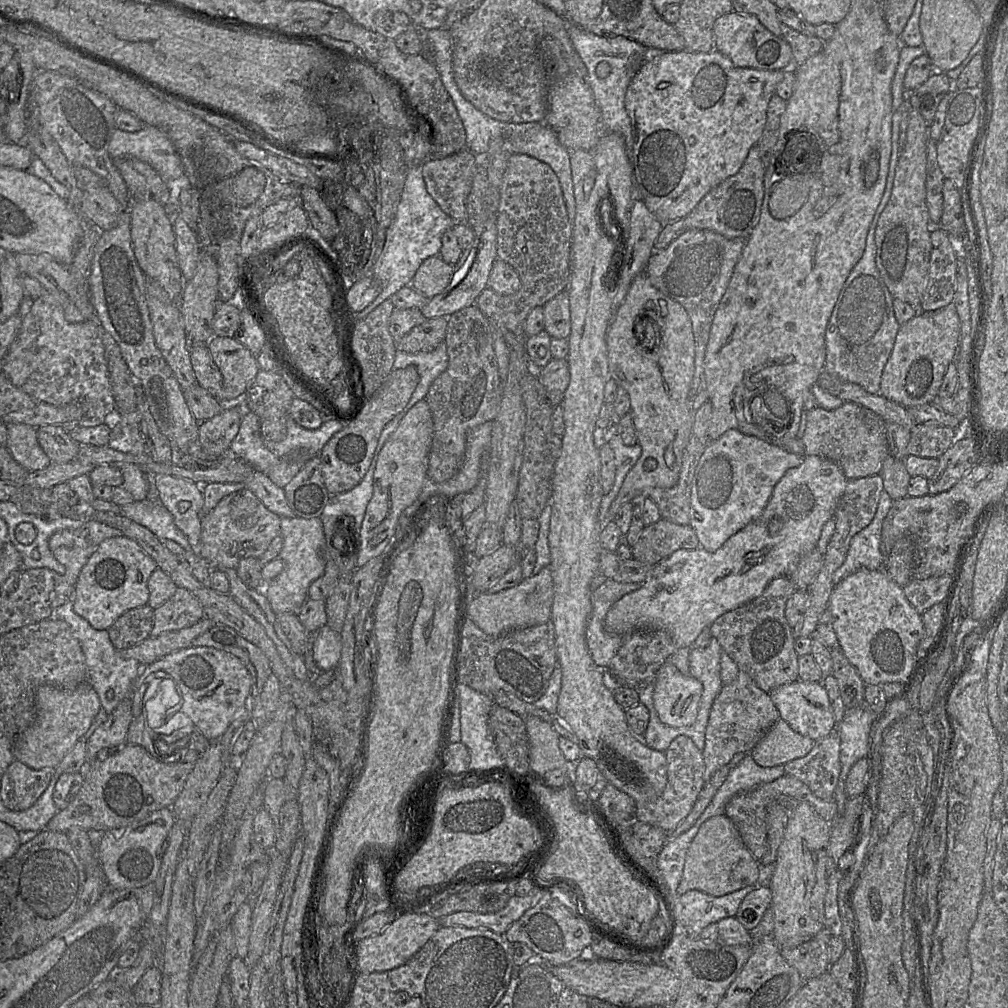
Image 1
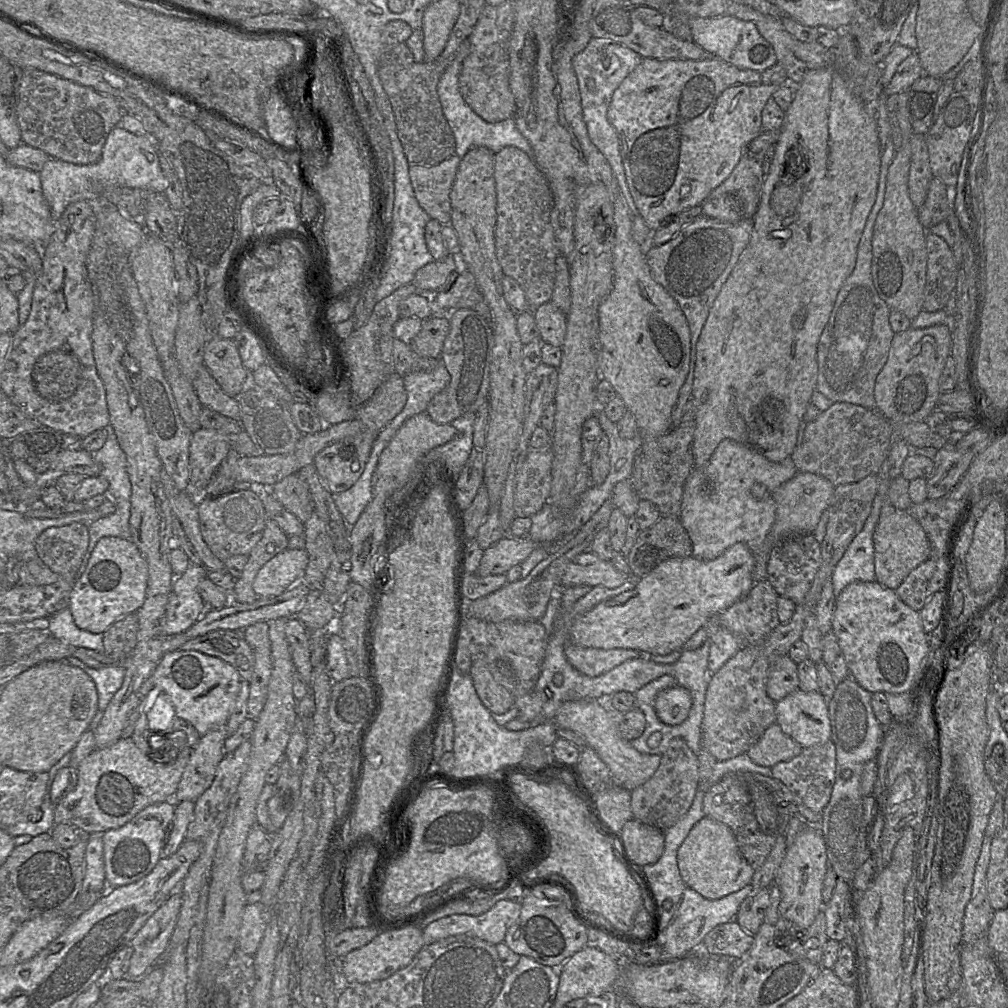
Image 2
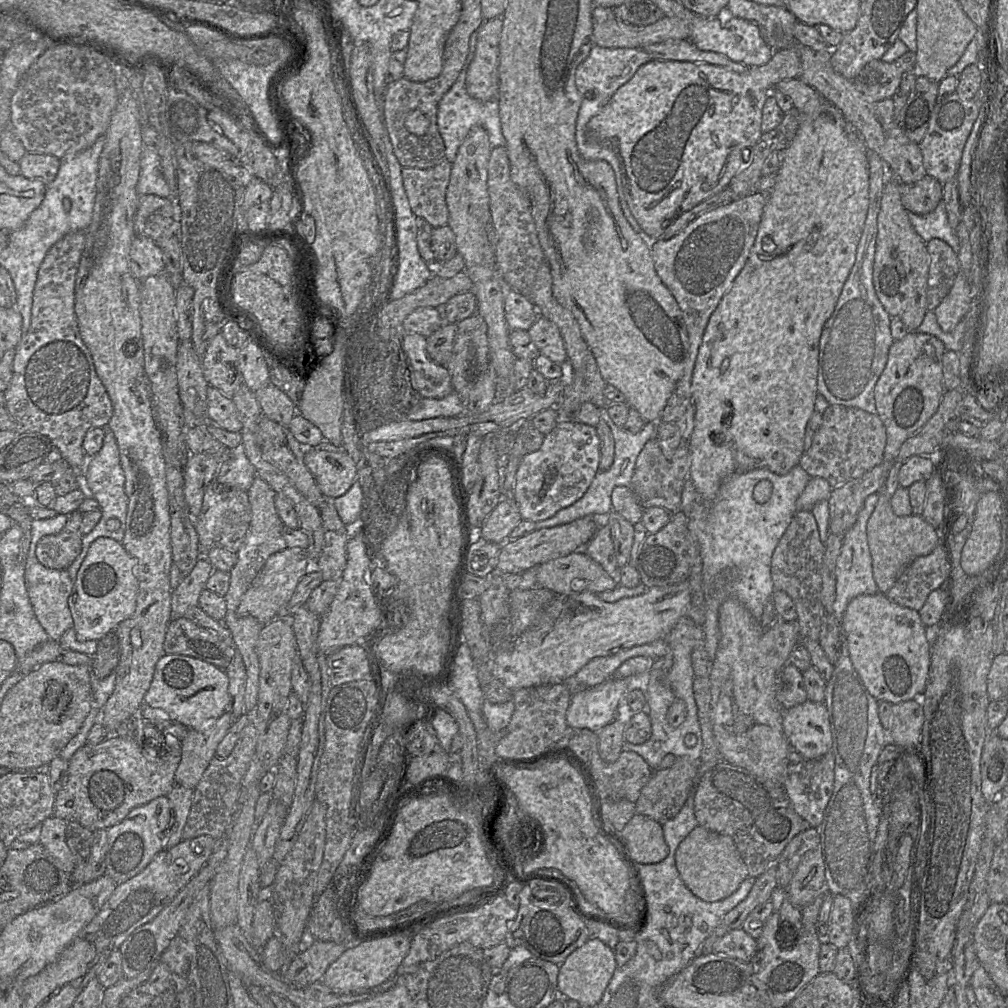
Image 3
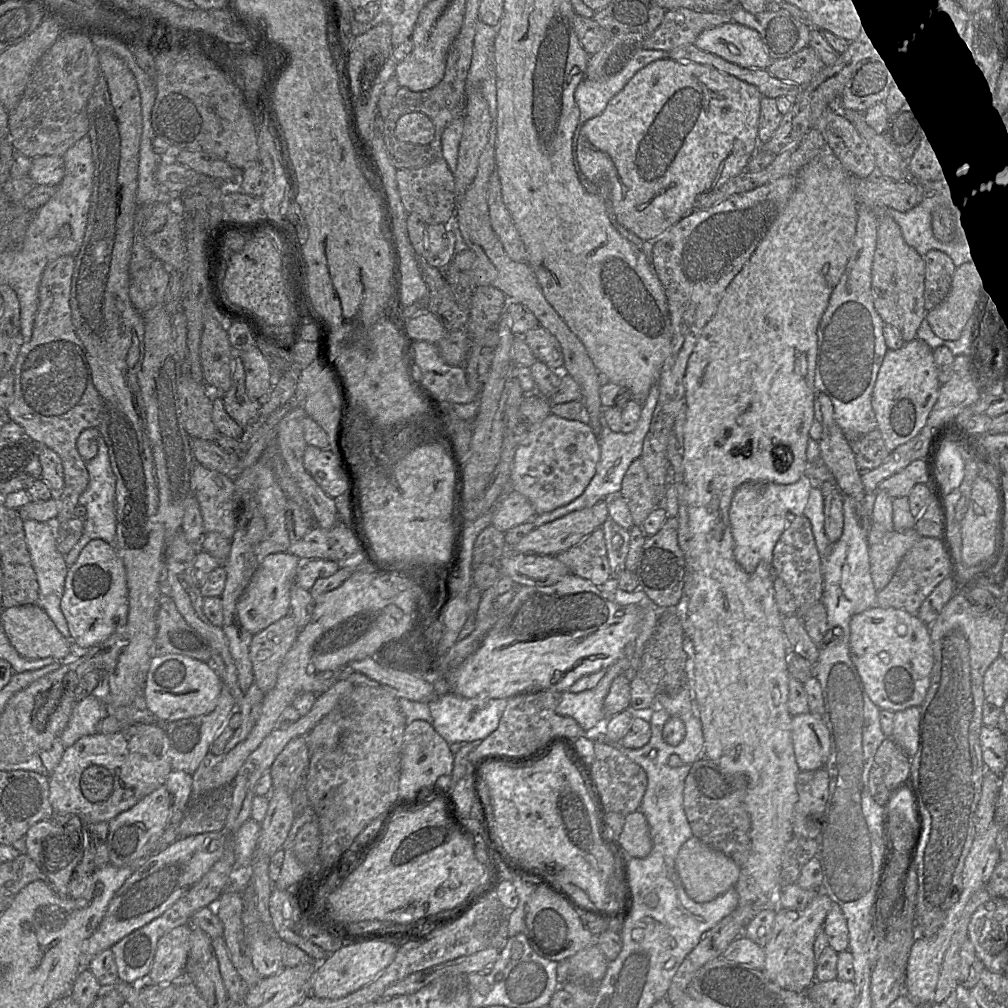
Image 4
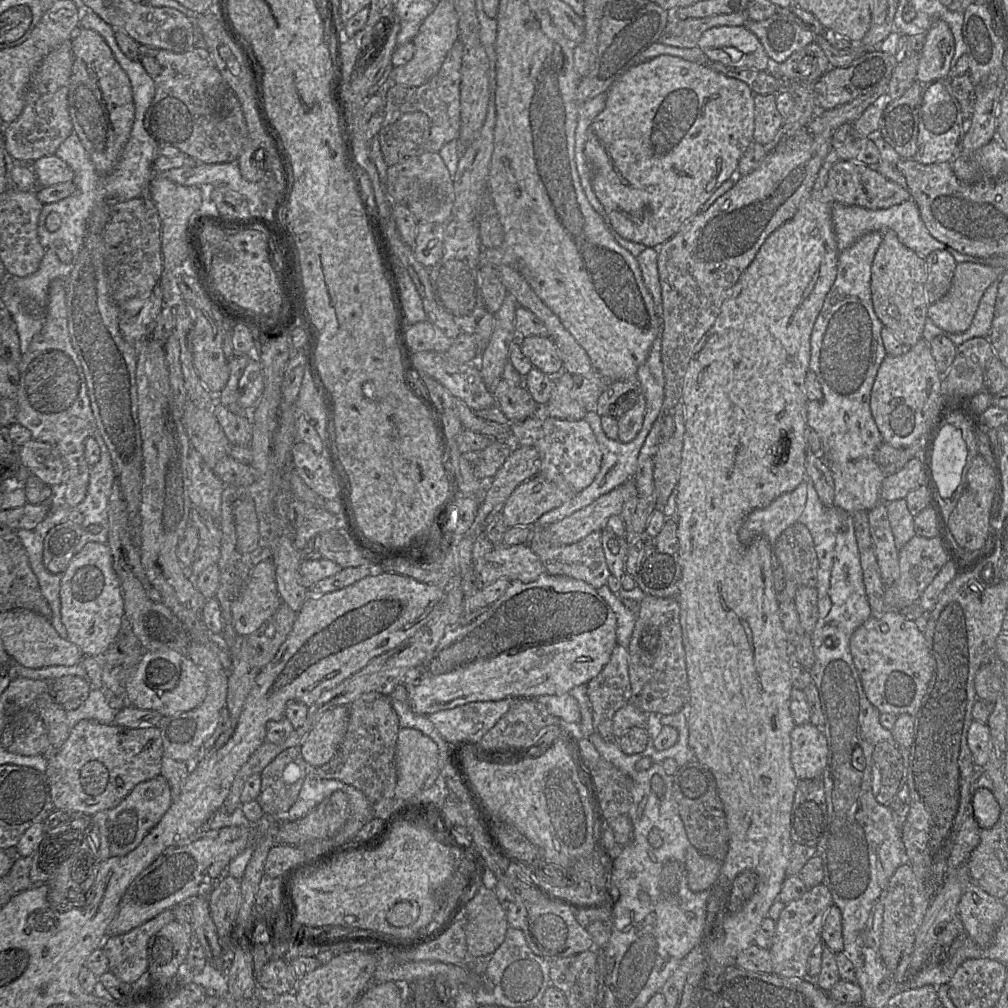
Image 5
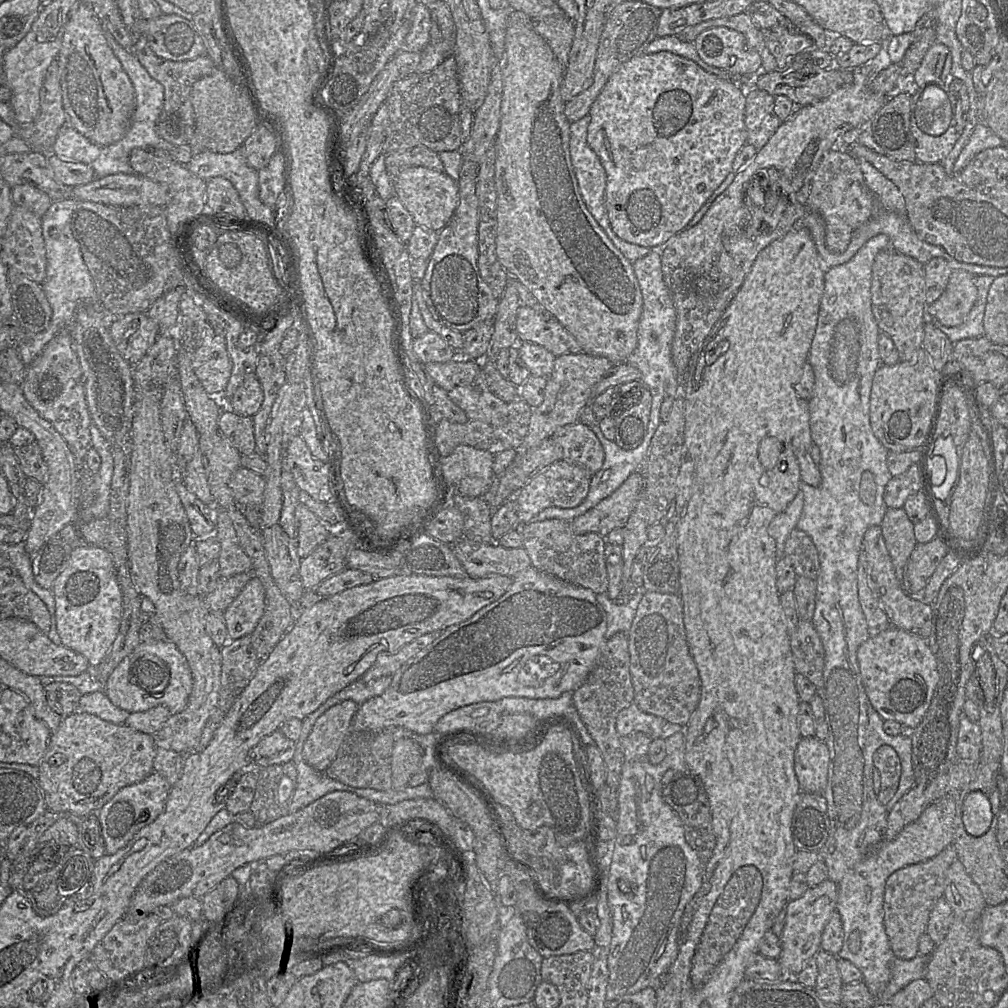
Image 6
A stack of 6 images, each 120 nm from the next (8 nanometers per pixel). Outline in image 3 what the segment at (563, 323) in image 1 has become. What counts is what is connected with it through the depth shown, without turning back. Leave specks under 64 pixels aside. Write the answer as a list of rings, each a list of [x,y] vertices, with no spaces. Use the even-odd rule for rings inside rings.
[[[539,316],[528,330],[531,340],[538,348],[540,355],[548,357],[558,364],[565,364],[567,352],[558,327],[550,320]]]

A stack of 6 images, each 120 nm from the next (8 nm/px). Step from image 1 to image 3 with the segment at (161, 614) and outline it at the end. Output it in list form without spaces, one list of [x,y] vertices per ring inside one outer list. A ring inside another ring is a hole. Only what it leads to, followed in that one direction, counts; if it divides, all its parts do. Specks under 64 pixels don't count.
[[[202,555],[191,572],[172,591],[172,619],[186,617],[188,610],[199,606],[199,597],[213,571],[212,563]]]

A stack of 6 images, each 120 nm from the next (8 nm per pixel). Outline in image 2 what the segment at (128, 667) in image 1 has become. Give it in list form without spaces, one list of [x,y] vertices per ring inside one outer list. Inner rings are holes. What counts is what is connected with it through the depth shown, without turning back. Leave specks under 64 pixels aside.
[[[70,607],[61,609],[47,618],[48,632],[65,643],[103,652],[103,633],[92,633],[77,627]],[[70,657],[65,660],[70,665],[81,668],[94,681],[98,693],[98,708],[104,711],[109,702],[120,689],[125,676],[124,667],[92,668],[81,660]]]

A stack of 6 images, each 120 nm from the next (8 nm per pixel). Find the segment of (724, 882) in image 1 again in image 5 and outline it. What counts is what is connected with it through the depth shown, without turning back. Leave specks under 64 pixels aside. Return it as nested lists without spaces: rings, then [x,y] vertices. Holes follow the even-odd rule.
[[[692,844],[686,851],[688,887],[693,892],[710,889],[718,879],[721,862],[701,854]]]

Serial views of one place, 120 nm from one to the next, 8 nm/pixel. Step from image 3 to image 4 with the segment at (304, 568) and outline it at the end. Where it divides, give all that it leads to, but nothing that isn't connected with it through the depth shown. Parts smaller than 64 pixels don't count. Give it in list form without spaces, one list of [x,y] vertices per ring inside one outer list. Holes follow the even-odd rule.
[[[289,552],[272,553],[263,559],[237,603],[238,618],[246,630],[259,633],[290,614],[290,590],[301,562],[299,557]]]

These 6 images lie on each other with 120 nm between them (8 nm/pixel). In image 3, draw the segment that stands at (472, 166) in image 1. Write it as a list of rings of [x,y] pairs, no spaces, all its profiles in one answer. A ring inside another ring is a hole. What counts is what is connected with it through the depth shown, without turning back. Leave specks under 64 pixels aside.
[[[447,160],[428,168],[402,168],[403,186],[411,210],[433,228],[448,225],[446,191],[452,164]]]

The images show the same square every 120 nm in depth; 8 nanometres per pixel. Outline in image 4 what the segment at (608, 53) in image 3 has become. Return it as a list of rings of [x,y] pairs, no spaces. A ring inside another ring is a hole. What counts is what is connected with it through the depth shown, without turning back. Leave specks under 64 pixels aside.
[[[639,48],[623,69],[608,79],[593,81],[583,78],[574,92],[574,98],[580,113],[572,139],[574,145],[577,144],[579,132],[584,123],[601,114],[608,102],[624,88],[637,71],[651,62],[667,57],[668,52],[662,50]]]

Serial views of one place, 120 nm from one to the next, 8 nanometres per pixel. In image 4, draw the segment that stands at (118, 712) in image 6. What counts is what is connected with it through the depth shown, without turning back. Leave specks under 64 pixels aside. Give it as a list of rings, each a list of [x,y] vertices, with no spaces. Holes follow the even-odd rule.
[[[90,695],[73,708],[70,720],[60,738],[65,748],[73,745],[83,736],[98,732],[101,720],[108,715],[104,702]]]

